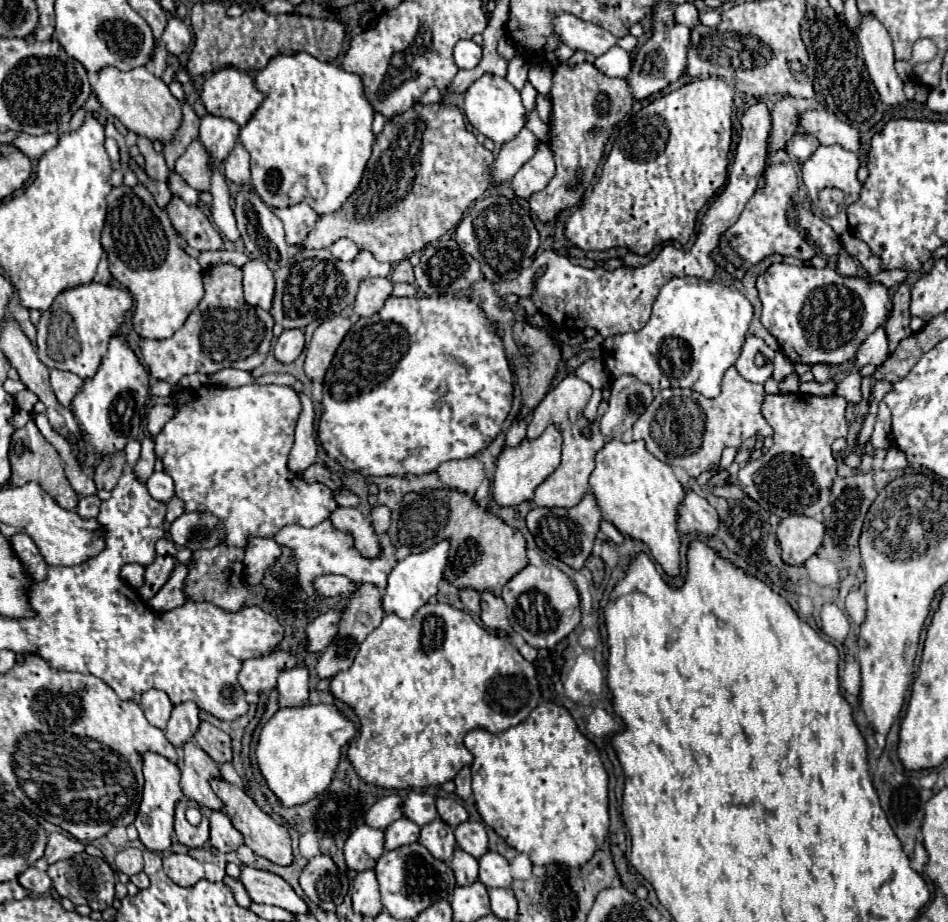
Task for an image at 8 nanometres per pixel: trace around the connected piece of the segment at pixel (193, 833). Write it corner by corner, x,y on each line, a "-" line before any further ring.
182,797
178,803
176,803
176,813
174,813
174,833
176,833
176,839
186,845
186,847
204,847
204,843
208,841
208,811
200,807
202,811
202,823
198,827
192,827
186,817
184,817
184,811
186,807
198,807
192,799
186,799

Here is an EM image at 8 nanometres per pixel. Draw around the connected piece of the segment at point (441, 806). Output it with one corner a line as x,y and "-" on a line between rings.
438,797
436,799
436,809
438,809
440,819
444,823
448,823
450,827
458,827
460,823
464,823
468,819
466,809
456,799
450,799
450,797

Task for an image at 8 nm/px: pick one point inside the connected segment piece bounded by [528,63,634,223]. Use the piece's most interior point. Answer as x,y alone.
586,105

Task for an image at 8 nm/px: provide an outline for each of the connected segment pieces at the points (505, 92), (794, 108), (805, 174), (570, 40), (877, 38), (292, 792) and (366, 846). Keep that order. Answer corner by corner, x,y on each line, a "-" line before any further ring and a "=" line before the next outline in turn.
482,75
466,89
462,111
478,133
492,139
498,145
510,141
524,127
524,105
520,93
506,79
496,75
=
782,97
772,109
772,131
770,131
772,147
782,149
786,145
786,141
796,133
800,113
814,109
814,107
816,107
814,99
=
820,145
808,161
802,163
802,181
808,189
808,197
812,201
818,199
818,191
824,189
824,187
836,187
836,189
842,189
844,195
846,195
846,203
844,205
850,205
854,203
858,197
860,197
860,181
856,177
858,173
858,167
860,167
860,161
858,161
858,155
840,147
840,145
=
554,13
552,15
552,35
568,45
574,51
586,51
594,57
604,55
612,45
616,45
616,37
604,31
598,25
586,23
572,13
=
860,13
860,25
856,27
854,33
860,39
866,69
880,93
882,103
888,107
904,103
906,101
902,91
904,83
894,69
892,39
884,25
878,21
874,13
=
302,705
278,709
278,713
262,727
256,759
268,789
284,807
308,803
328,789
340,761
340,751
356,735
354,723
332,705
=
360,825
344,843
346,865
348,869
354,871
374,869
382,853
384,853
384,833
368,825

